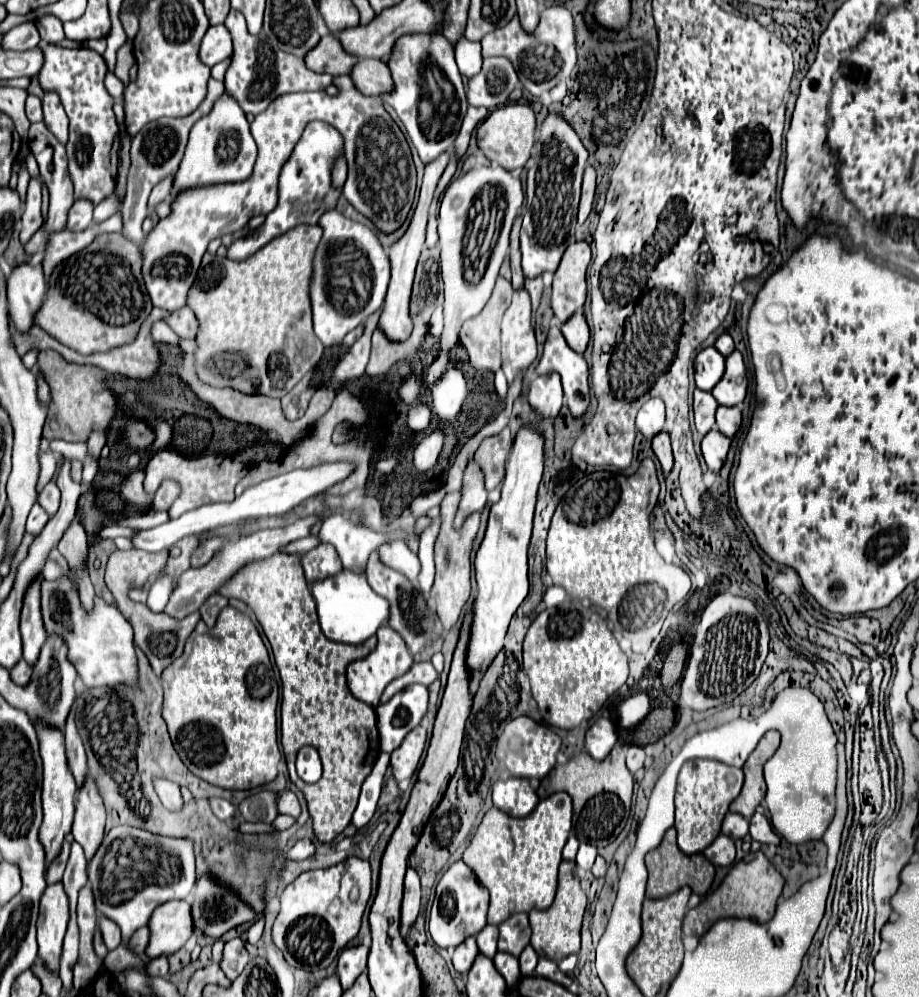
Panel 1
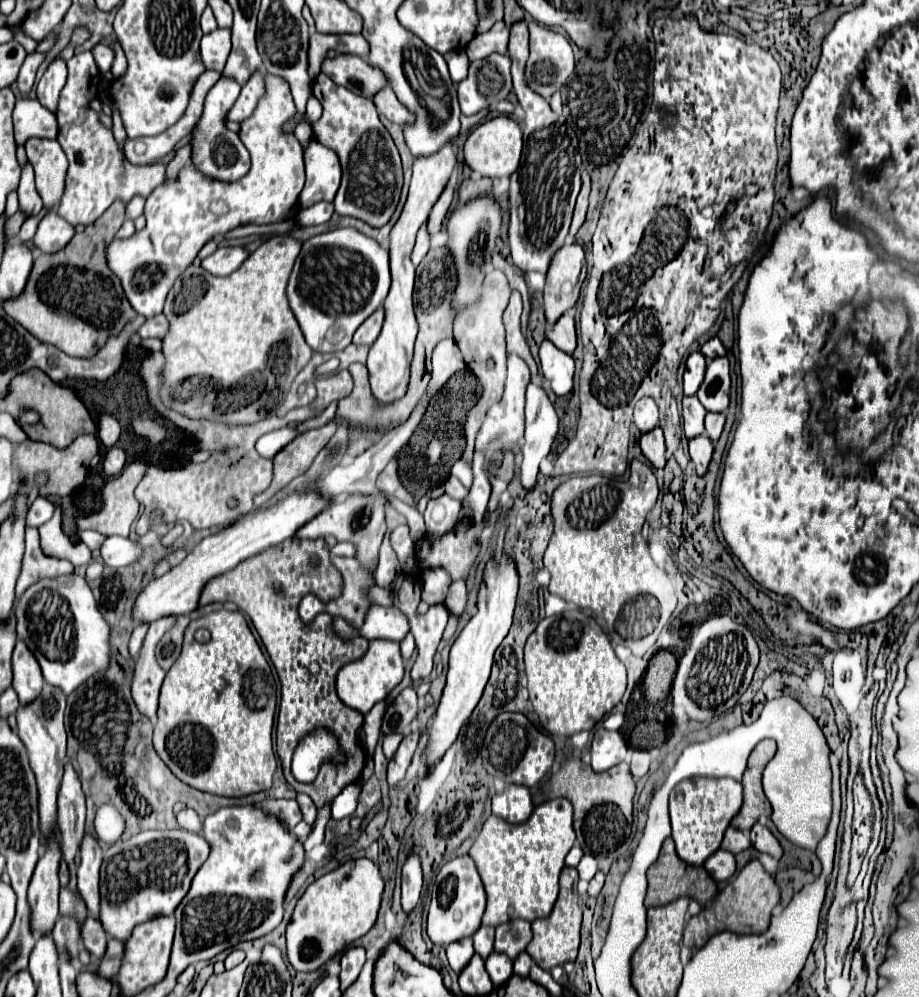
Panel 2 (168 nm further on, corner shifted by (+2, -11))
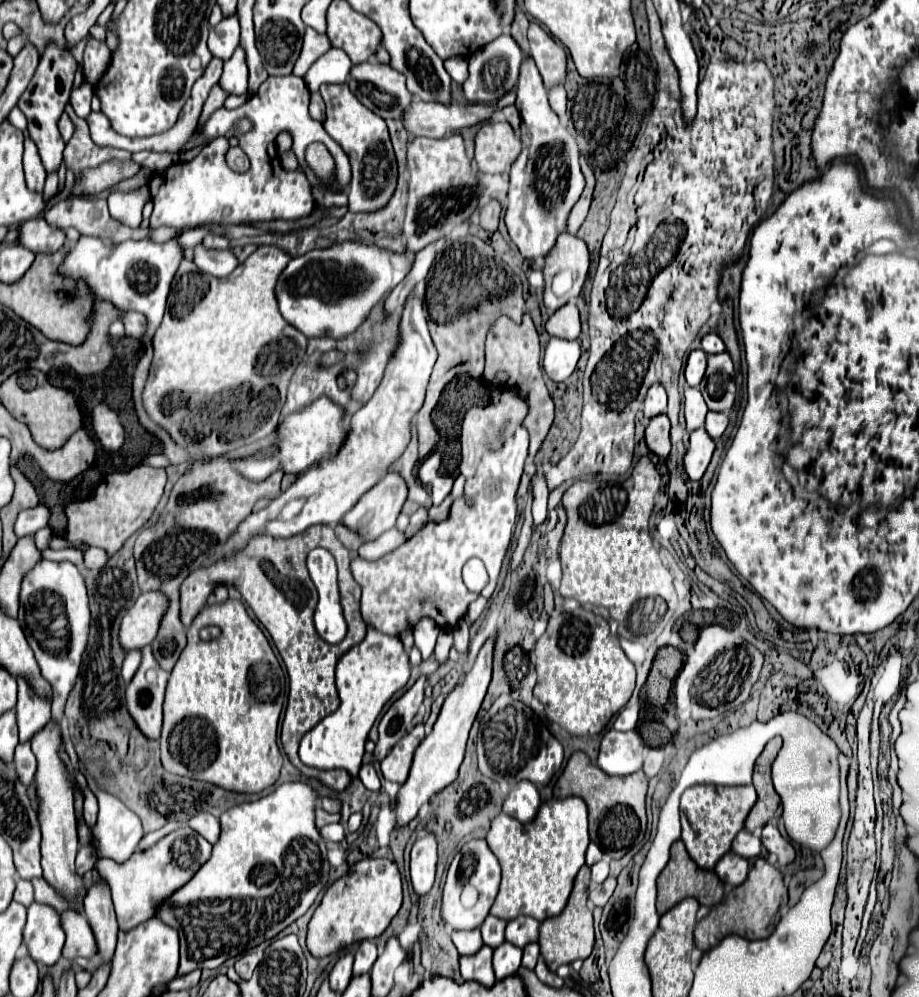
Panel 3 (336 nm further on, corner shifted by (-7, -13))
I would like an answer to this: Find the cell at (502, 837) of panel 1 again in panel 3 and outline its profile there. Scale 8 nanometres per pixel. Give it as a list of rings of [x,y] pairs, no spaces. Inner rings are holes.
[[[578,796],[548,800],[528,824],[502,812],[492,820],[486,842],[502,866],[500,892],[490,914],[502,920],[526,914],[538,922],[558,916],[566,906],[578,870],[586,864],[584,856],[590,844],[586,802]]]

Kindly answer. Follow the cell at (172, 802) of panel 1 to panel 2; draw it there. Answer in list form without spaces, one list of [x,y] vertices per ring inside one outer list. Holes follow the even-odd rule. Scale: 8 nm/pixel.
[[[183,808],[183,810],[177,814],[177,824],[179,824],[183,830],[189,830],[189,832],[195,832],[195,834],[201,832],[201,818],[199,818],[197,812],[191,810],[191,808]]]

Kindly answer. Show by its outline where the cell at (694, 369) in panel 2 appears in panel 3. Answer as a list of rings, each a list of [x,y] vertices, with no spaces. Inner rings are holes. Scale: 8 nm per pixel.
[[[696,348],[688,354],[688,360],[686,360],[686,382],[690,386],[698,386],[704,370],[706,370],[706,354],[700,348]]]

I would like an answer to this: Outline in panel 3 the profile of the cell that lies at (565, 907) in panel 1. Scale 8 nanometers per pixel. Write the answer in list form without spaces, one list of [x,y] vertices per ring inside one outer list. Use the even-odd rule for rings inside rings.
[[[582,866],[576,880],[574,880],[574,890],[568,898],[568,904],[560,916],[546,918],[540,924],[540,936],[542,938],[542,958],[546,964],[556,972],[558,966],[562,964],[572,964],[574,960],[584,960],[590,956],[594,948],[594,926],[592,926],[592,910],[588,908],[588,886],[590,886],[590,868]]]

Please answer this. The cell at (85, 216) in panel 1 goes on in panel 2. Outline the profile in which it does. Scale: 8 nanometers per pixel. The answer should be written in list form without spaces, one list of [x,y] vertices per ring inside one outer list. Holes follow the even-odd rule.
[[[49,212],[39,222],[33,242],[41,252],[55,254],[55,252],[63,250],[71,242],[73,236],[75,236],[75,226],[69,224],[67,220],[63,220],[57,212]]]

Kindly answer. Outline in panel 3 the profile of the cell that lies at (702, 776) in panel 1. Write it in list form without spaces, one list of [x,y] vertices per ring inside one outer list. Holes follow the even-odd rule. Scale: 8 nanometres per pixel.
[[[692,786],[680,798],[682,840],[688,854],[700,868],[714,868],[730,850],[732,840],[742,830],[748,812],[756,802],[754,786]]]

